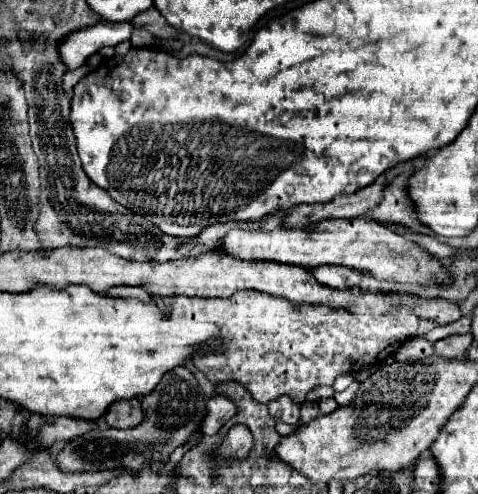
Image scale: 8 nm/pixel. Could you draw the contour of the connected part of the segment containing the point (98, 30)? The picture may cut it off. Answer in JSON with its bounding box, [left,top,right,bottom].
[59,22,133,70]

